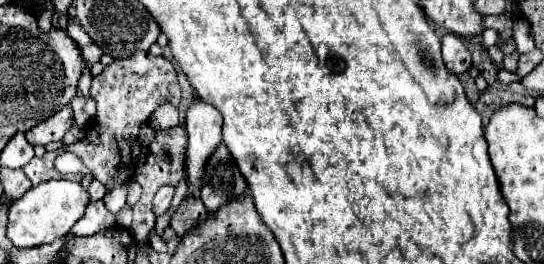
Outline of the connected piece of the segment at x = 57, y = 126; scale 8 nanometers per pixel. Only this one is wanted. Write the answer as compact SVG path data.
M66 105L50 119L46 119L40 125L26 131L26 139L32 145L48 145L52 141L62 141L62 137L66 135L66 131L70 127L70 117L72 117L72 107Z

